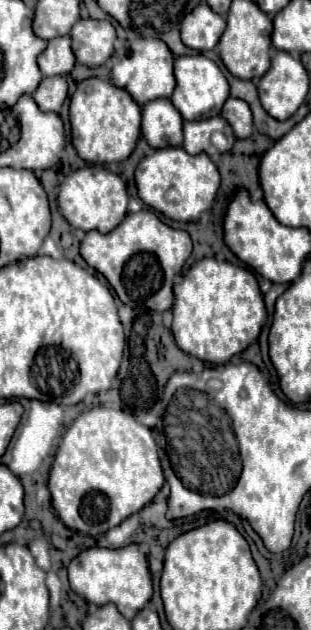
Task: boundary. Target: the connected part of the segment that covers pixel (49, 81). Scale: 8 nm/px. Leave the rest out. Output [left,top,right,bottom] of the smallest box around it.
[33,76,67,112]

